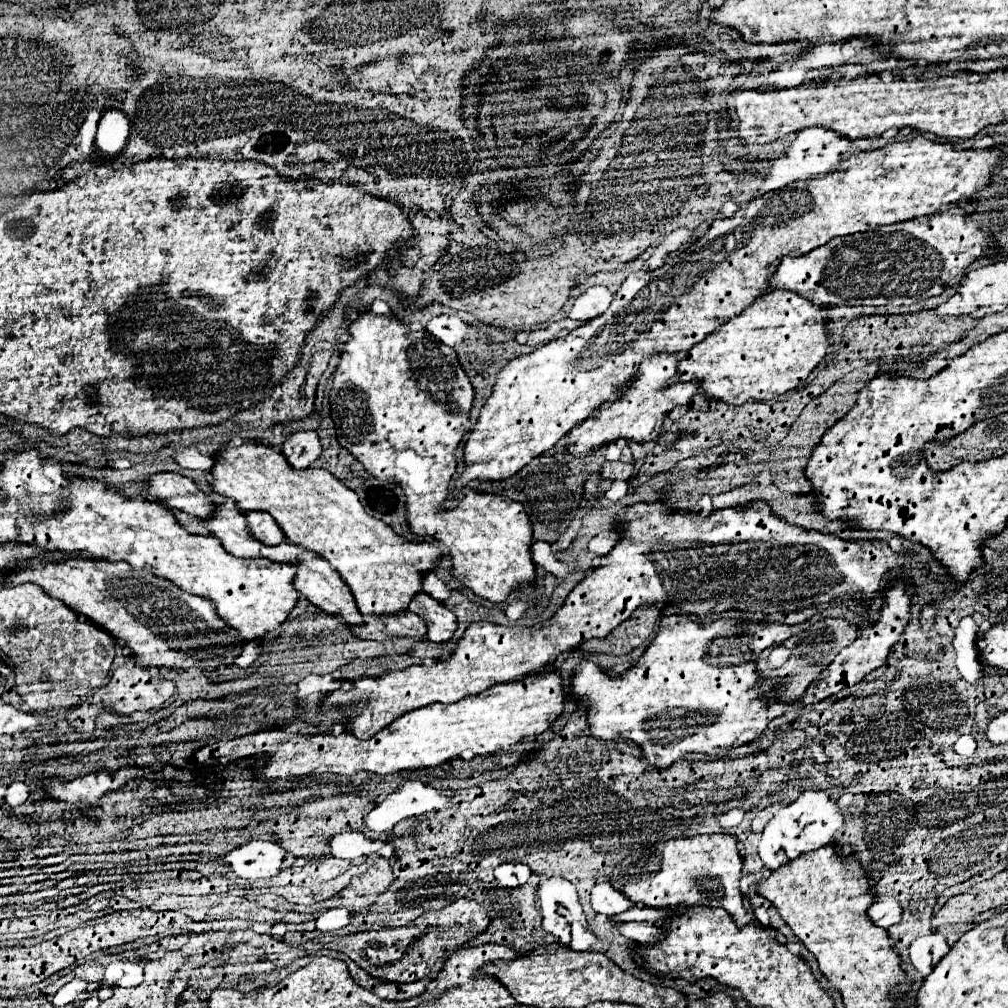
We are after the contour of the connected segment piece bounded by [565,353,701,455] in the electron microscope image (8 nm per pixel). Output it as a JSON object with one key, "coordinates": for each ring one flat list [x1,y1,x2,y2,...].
{"coordinates":[[657,353,649,355,641,361,637,377,631,381,631,385,621,393,615,401,601,403,589,419,585,419,581,425,577,425,565,441,565,447,573,455,585,455,591,449,609,443,617,437,625,437,631,441,653,441,657,439,665,415,677,407,691,401,691,397,701,389,701,381,689,381,689,383,673,383,665,385,669,379,677,375,677,361,679,357,675,353]]}

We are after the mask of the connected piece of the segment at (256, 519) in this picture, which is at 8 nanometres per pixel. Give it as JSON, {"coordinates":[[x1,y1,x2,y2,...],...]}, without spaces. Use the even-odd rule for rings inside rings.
{"coordinates":[[249,511,247,515,249,521,249,531,263,541,265,545,279,545,285,541,285,535,281,531,281,527,273,521,273,517,269,517,269,513,265,511]]}

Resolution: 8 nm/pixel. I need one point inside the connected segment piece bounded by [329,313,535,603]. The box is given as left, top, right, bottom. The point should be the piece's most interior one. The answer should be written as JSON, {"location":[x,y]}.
{"location":[415,429]}

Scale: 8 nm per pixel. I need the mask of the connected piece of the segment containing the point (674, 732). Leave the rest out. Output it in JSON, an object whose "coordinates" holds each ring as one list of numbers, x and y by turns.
{"coordinates":[[669,615,661,619,659,631,641,659,623,675,611,677,597,663,583,659,573,671,571,691,577,701,587,707,589,731,595,739,629,739,643,747,645,757,653,767,669,767,685,753,721,755,733,747,747,745,763,735,769,721,775,717,775,703,771,697,771,683,757,683,755,659,767,647,799,633,799,625,781,623,743,623,739,619,719,619,709,625,697,625,685,615]]}

